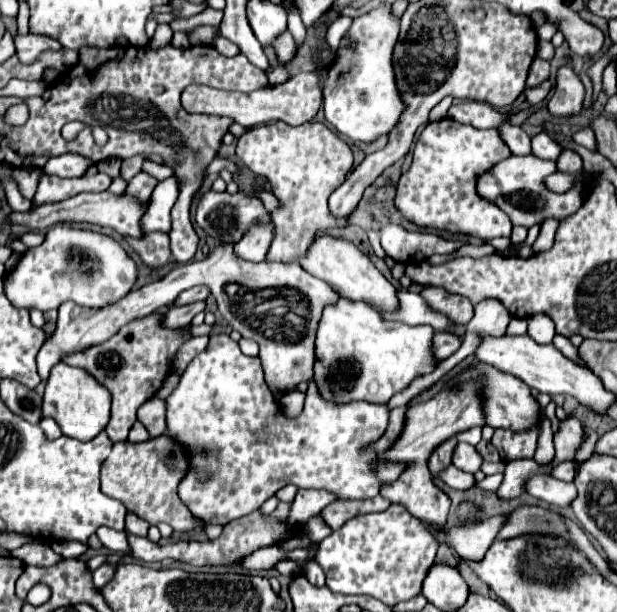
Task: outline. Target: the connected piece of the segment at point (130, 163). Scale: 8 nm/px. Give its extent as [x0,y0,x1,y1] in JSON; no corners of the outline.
[120,155,144,182]

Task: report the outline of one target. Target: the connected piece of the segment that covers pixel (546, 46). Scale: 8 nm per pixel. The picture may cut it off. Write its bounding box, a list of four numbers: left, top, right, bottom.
[536,41,555,61]

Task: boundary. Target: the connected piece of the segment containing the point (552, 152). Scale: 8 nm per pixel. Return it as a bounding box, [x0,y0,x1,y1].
[532,133,562,161]

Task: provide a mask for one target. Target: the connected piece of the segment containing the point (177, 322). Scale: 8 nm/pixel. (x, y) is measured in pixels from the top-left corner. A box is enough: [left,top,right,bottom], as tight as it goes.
[162,301,204,329]

